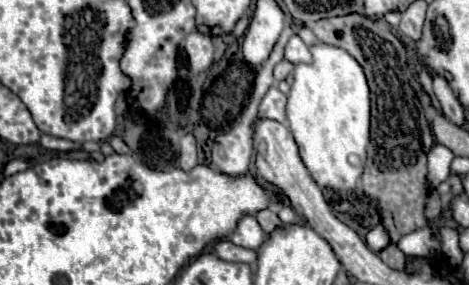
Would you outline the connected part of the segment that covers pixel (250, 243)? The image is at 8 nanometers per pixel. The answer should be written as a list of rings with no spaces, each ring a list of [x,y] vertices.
[[[242,217],[236,231],[228,237],[238,247],[244,249],[260,249],[264,243],[264,233],[256,221],[256,217]]]

